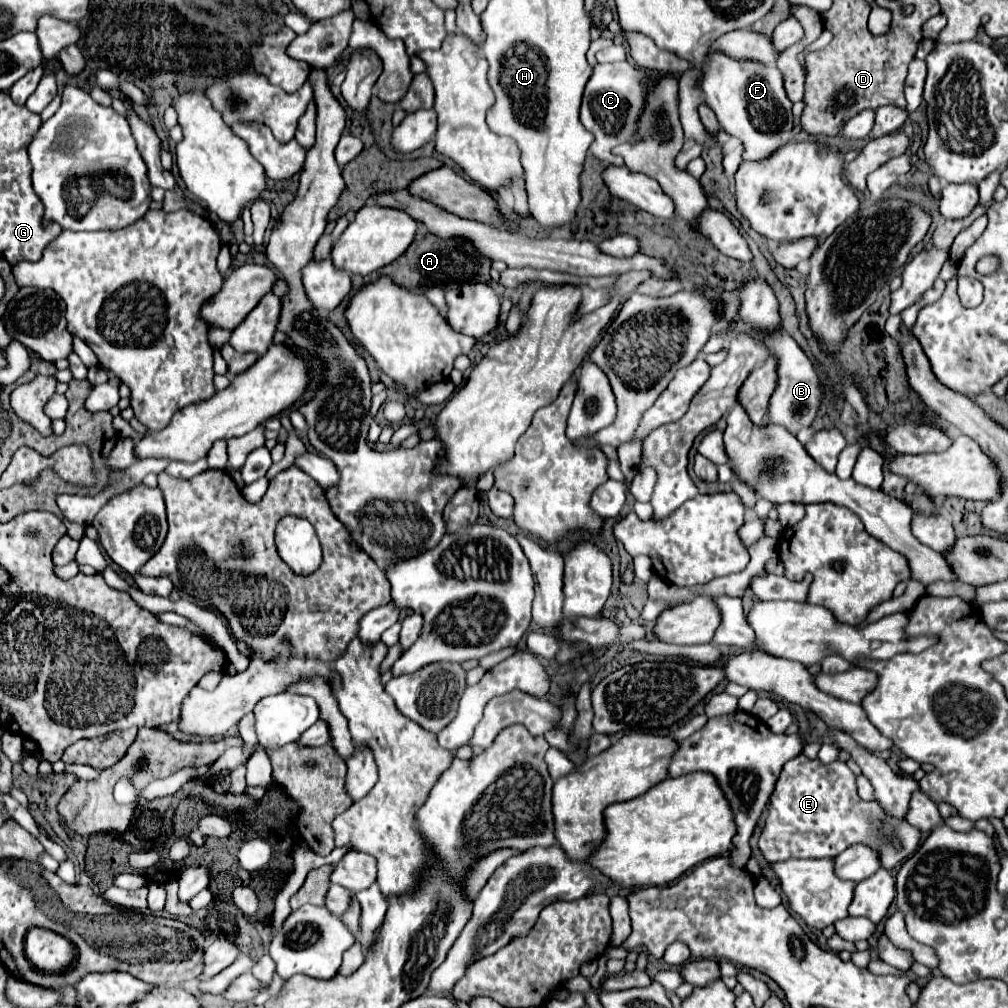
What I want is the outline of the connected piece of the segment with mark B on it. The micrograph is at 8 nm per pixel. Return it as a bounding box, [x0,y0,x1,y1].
[764,330,824,434]

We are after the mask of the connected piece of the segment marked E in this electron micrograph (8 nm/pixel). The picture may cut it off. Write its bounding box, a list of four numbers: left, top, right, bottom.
[758,754,920,870]

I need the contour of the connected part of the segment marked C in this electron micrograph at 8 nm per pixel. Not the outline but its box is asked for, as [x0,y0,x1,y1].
[580,62,646,166]

